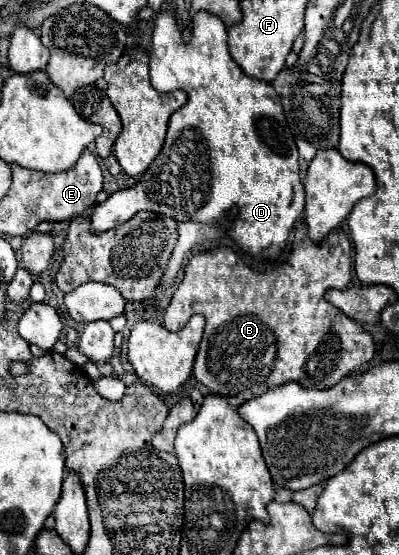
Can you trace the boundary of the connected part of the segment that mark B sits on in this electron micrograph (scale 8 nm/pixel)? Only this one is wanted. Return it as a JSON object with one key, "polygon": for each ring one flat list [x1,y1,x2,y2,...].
{"polygon":[[299,218,295,224,295,238,289,258,283,264,273,266,271,270,259,272,249,268,231,248,219,246,209,252,195,254,185,266,185,276,165,310,165,328,177,332,189,322,193,314,205,316,207,324,201,348,197,352,197,370,193,370,193,376,213,394,251,400,255,396,261,396,265,390,291,380,307,388,331,388,343,376,367,364,375,352,371,334,365,332,363,326,355,320,343,316,343,312,329,304,323,296,327,288,345,290,349,288,349,284,351,242,347,234,341,228,335,228,329,238,313,244,307,236,305,218]]}

